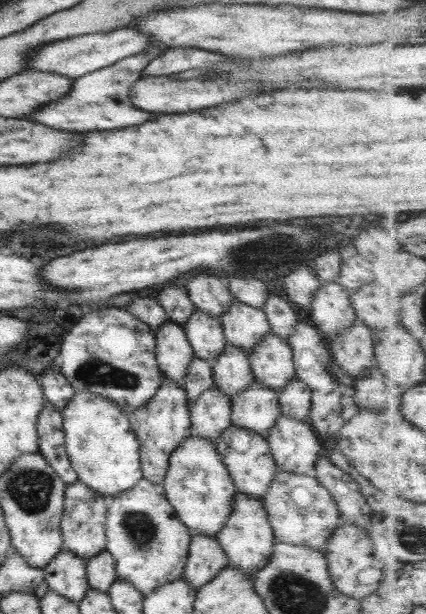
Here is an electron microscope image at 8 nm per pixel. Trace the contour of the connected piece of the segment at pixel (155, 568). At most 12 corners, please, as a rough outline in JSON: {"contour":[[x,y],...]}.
{"contour":[[143,476],[108,502],[107,551],[145,595],[183,574],[192,534]]}

